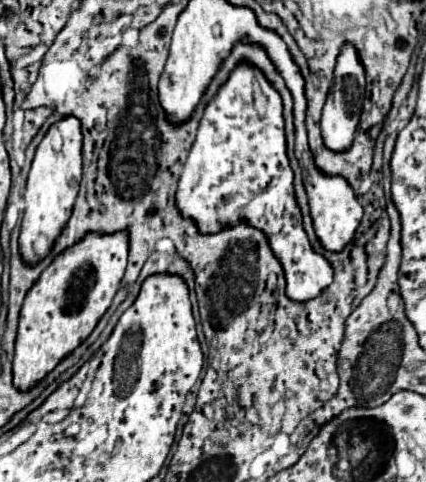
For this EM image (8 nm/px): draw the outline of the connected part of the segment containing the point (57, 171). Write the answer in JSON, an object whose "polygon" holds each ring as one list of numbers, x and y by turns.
{"polygon":[[66,116,46,132,44,140,36,148,32,168,28,174,28,184,24,192,24,218,20,230,20,252,30,264,36,264,42,256,36,250,36,240,46,238,50,244,58,238,64,224,70,218,74,198,82,180,82,128,76,116]]}

